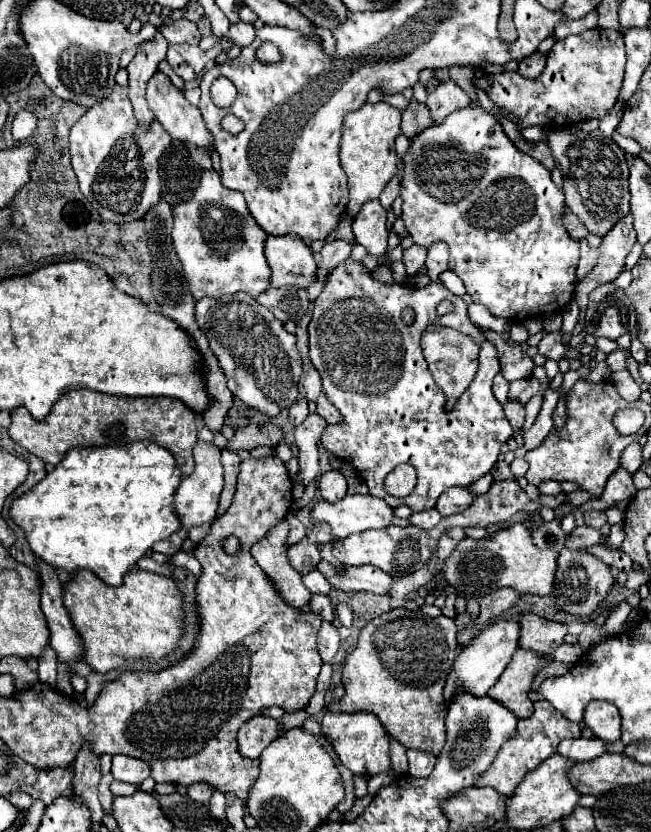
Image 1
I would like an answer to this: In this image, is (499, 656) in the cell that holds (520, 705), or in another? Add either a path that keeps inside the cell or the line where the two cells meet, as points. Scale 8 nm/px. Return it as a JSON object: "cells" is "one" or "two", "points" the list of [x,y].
{"cells":"two","points":[[487,695],[487,692],[497,683],[499,676],[504,672],[507,664],[512,660],[513,654],[519,648]]}

